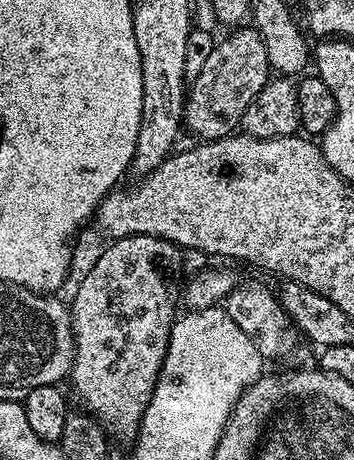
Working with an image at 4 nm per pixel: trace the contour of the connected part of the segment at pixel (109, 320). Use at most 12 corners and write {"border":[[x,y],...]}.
{"border":[[126,236],[69,304],[69,383],[134,441],[185,272],[180,249]]}

